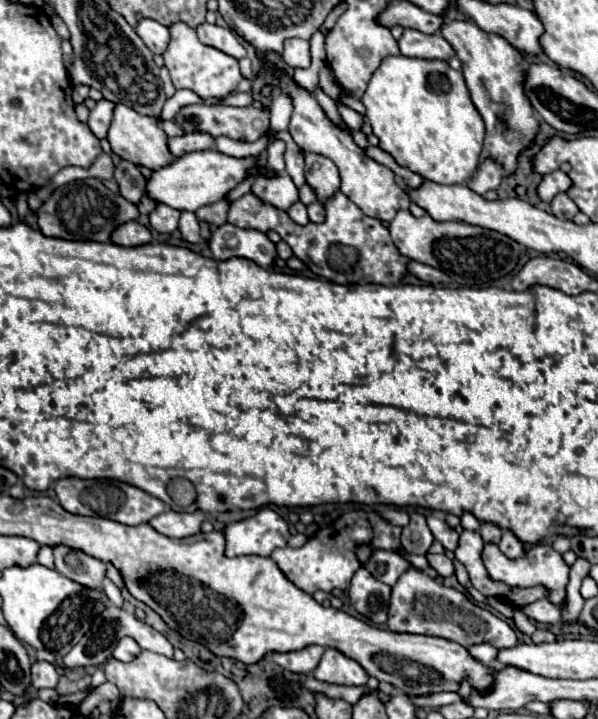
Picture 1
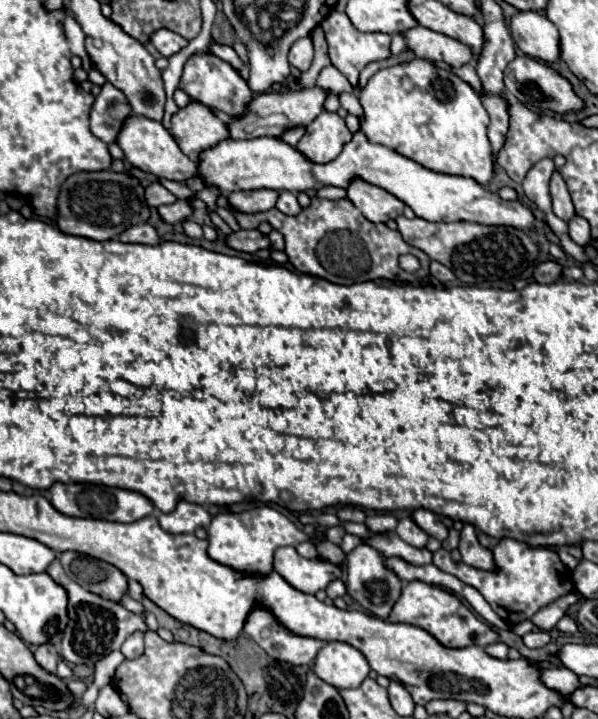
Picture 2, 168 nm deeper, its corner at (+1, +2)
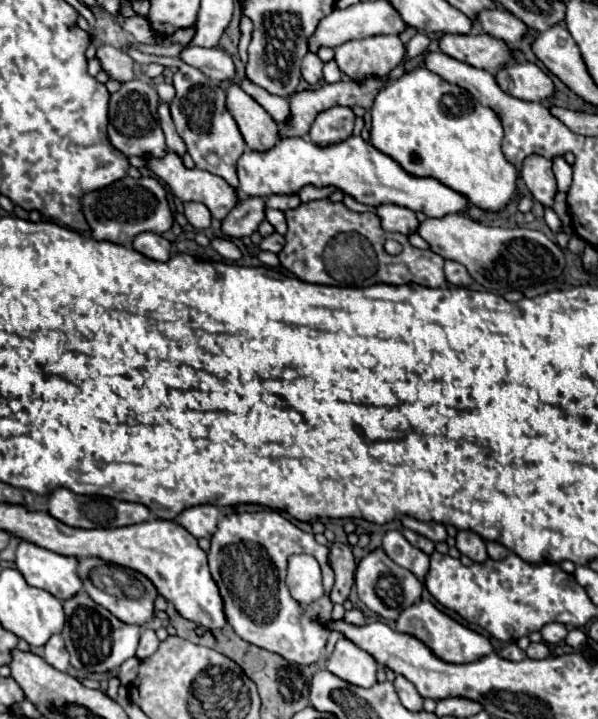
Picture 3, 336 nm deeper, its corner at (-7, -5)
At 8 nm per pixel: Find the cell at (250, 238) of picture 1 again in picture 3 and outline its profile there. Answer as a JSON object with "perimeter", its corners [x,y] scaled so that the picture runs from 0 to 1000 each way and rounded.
{"perimeter":[[[455,324],[455,327],[448,327],[448,330],[441,330],[441,332],[438,332],[438,338],[435,338],[435,344],[431,344],[431,346],[465,352],[472,344],[475,344],[475,330],[472,330],[468,324]]]}

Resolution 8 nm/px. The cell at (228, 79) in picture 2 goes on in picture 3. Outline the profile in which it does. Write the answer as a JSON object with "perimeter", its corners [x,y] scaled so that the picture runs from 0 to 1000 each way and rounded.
{"perimeter":[[[385,115],[378,143],[401,177],[411,202],[421,210],[448,210],[468,196],[468,179],[462,168],[398,118]]]}

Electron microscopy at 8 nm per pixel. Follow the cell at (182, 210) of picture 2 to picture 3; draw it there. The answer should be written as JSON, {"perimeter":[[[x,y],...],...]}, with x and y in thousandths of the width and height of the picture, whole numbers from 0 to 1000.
{"perimeter":[[[308,282],[308,299],[328,318],[351,316],[355,299],[341,282]]]}

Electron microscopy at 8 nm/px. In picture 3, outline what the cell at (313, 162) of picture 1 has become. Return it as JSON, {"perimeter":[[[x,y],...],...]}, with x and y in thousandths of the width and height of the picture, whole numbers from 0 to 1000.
{"perimeter":[[[569,146],[552,149],[525,166],[525,171],[518,177],[518,193],[532,202],[575,196],[589,188],[592,166],[595,166],[595,160],[592,160],[589,149],[569,149]]]}

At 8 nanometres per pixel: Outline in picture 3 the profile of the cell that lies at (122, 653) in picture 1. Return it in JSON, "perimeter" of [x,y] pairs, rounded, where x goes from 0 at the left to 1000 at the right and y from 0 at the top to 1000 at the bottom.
{"perimeter":[[[244,872],[244,875],[237,878],[237,886],[234,886],[234,897],[231,897],[227,914],[231,914],[231,917],[244,917],[244,914],[251,914],[251,911],[264,903],[264,897],[268,897],[268,892],[264,892],[258,875]]]}

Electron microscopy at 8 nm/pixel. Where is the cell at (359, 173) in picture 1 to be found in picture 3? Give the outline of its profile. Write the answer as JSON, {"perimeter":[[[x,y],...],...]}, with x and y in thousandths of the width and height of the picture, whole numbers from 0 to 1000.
{"perimeter":[[[635,285],[635,288],[629,288],[629,296],[639,305],[642,321],[689,327],[702,316],[702,307],[696,305],[696,296],[689,291],[669,288],[669,285]]]}

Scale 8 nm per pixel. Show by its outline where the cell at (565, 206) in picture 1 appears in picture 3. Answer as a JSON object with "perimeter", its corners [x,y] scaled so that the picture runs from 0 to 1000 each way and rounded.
{"perimeter":[[[930,216],[930,218],[923,218],[923,235],[926,235],[930,252],[933,252],[933,263],[946,268],[957,255],[957,232],[946,227],[943,218]]]}

